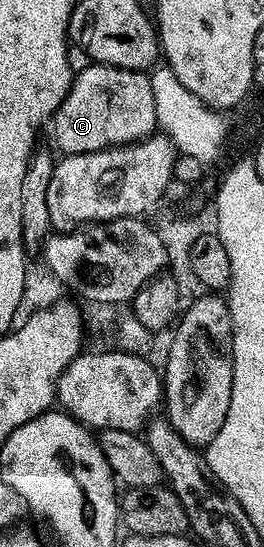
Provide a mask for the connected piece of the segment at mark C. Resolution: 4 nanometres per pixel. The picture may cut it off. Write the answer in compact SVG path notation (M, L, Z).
M89 64L85 71L78 73L75 84L67 92L63 104L51 119L53 138L62 155L82 154L96 150L108 150L110 146L127 146L142 141L158 129L155 116L155 100L151 96L151 84L144 73L135 70L121 70L117 66Z

